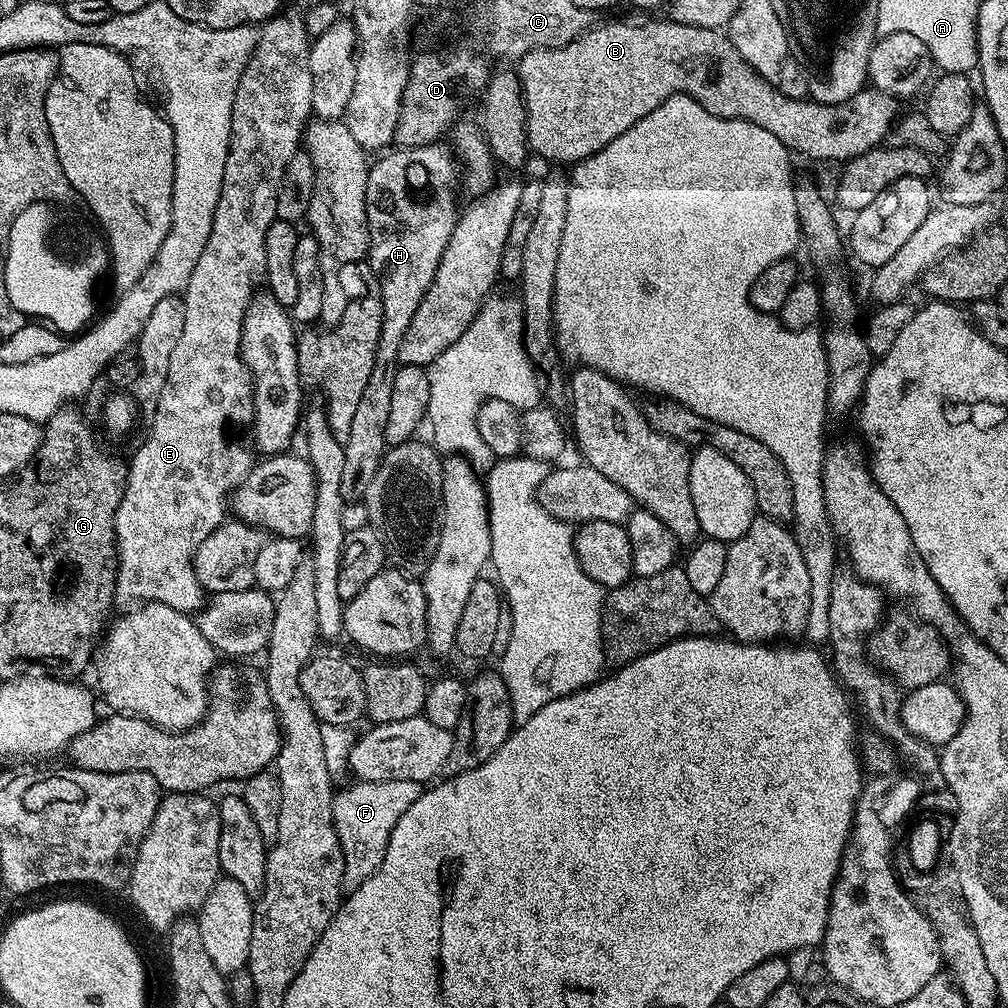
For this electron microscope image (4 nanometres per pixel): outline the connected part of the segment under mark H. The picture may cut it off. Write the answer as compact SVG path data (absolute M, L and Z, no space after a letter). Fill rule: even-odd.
M444 142L417 148L397 147L396 152L392 151L385 151L381 160L371 161L366 178L366 264L372 267L380 287L382 334L378 338L374 370L370 370L370 379L362 390L350 434L343 441L346 467L342 469L342 494L348 502L363 501L384 459L384 431L390 419L390 397L394 390L394 374L400 364L402 338L414 319L414 310L418 310L426 290L430 290L430 282L434 282L434 274L458 219L455 200L462 168L455 151Z

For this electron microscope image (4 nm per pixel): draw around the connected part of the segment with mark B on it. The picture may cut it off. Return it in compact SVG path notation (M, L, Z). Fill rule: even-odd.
M671 18L644 20L641 24L627 24L624 20L599 24L557 48L530 50L518 61L528 147L544 160L567 166L579 164L598 154L607 144L614 142L614 138L626 134L626 130L662 106L662 102L671 96L688 96L723 120L745 120L754 126L762 126L762 130L770 130L778 142L785 144L789 153L801 152L812 160L847 162L858 158L858 154L866 154L871 148L885 143L898 116L897 97L868 86L841 104L819 104L811 98L788 98L773 81L759 76L749 66L723 31L714 28L680 24Z

